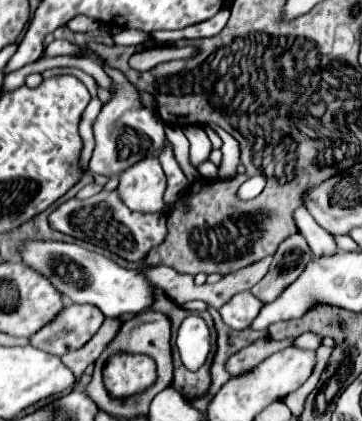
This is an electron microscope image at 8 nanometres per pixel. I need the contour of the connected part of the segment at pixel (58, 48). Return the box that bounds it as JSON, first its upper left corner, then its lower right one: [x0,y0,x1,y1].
[45,40,83,56]

